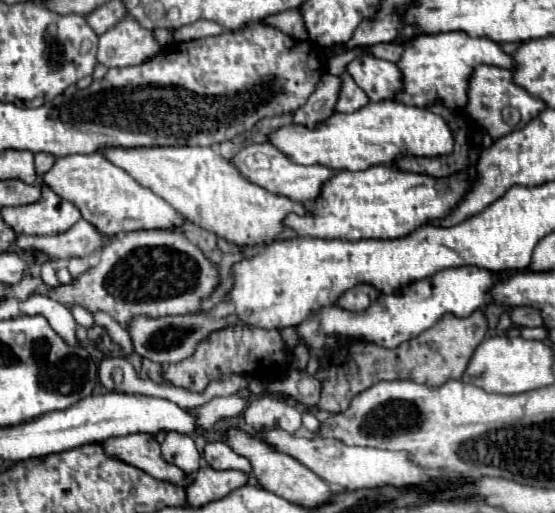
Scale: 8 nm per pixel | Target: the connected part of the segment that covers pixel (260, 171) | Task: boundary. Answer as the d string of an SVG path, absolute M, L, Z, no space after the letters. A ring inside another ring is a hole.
M265 142L265 144L247 144L235 158L233 164L241 170L241 174L245 178L249 178L251 182L259 184L261 188L287 196L295 202L303 202L303 204L313 204L319 194L323 184L335 174L333 168L323 166L323 164L311 164L311 166L303 166L303 164L295 164L287 158L287 154L283 154L281 150L277 150L273 144Z

